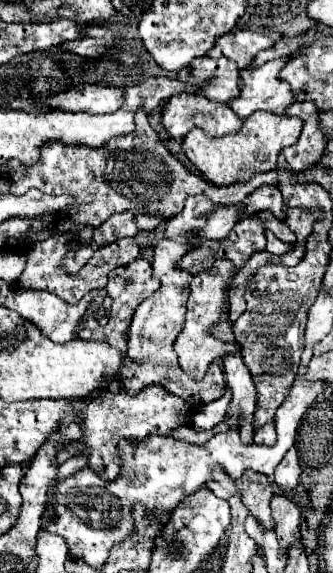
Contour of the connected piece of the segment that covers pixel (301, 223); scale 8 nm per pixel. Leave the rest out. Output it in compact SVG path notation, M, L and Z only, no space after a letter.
M284 206L282 208L284 214L286 214L286 224L288 228L296 234L298 238L298 244L304 244L306 242L306 236L310 234L314 222L316 222L316 214L314 212L308 212L308 210L298 210L298 208L288 208Z

